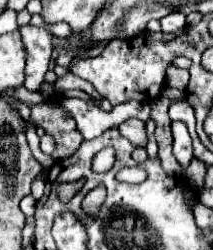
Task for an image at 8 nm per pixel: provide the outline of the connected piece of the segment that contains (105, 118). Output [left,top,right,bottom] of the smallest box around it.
[49,96,149,140]

